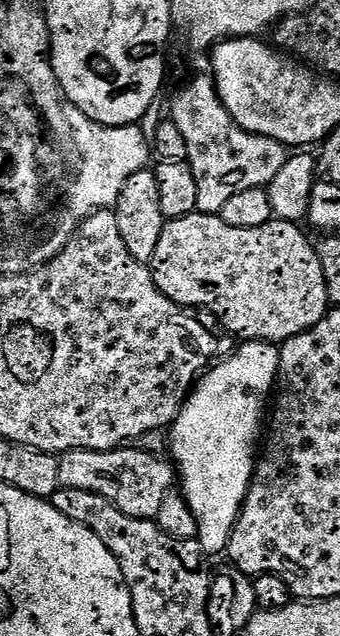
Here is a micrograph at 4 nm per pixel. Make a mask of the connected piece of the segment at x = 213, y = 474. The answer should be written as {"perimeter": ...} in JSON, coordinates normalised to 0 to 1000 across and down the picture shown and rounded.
{"perimeter":[[[721,536],[662,569],[632,575],[635,571],[565,608],[565,618],[553,621],[529,642],[529,651],[500,671],[500,714],[535,764],[541,758],[541,783],[576,813],[582,851],[612,874],[656,873],[668,866],[682,832],[706,814],[706,802],[718,797],[741,748],[753,744],[759,697],[782,664],[782,646],[824,593],[824,552],[797,538]]]}

